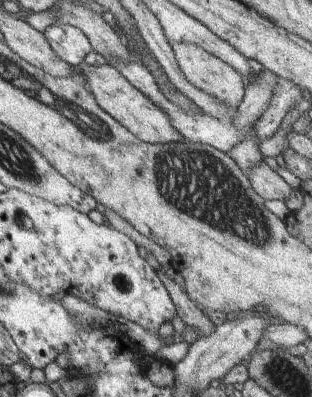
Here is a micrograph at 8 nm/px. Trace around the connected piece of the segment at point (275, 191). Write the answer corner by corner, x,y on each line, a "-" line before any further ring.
263,160
247,174
253,190
265,200
284,200
295,191
287,182
273,171

